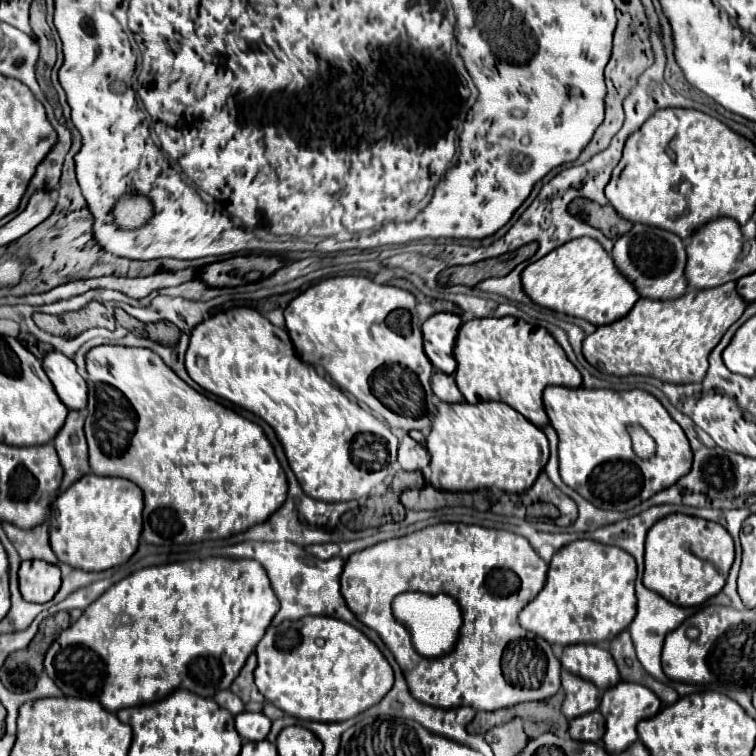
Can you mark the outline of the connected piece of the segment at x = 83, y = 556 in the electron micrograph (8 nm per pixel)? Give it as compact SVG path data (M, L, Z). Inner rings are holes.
M93 472L57 496L51 506L49 534L57 558L73 568L101 572L125 564L137 550L143 526L143 490L127 478L107 478Z

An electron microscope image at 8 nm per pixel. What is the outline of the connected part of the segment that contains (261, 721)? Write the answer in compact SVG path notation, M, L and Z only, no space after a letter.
M241 712L235 716L235 728L243 740L259 742L265 740L271 730L271 720L265 714L253 714L253 712Z

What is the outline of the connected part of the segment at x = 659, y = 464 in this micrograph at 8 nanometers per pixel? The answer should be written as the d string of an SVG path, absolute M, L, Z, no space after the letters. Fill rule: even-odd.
M551 386L543 392L543 402L551 426L559 434L559 472L563 482L597 508L621 510L621 512L635 508L643 500L649 500L653 494L673 486L673 482L677 482L691 470L693 452L689 440L685 438L685 432L677 422L673 422L673 418L669 418L669 412L661 406L661 402L657 402L657 398L653 398L645 390L615 392L615 390L589 390L583 386L581 388ZM627 424L639 424L655 438L657 454L651 460L641 460L633 454Z

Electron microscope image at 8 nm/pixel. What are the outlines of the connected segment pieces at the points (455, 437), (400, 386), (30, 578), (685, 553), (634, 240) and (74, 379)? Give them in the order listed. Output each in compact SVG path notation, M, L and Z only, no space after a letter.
M441 402L425 446L431 454L433 474L429 482L443 490L497 486L505 492L523 494L533 486L549 460L549 440L545 432L525 420L525 416L515 412L505 402Z
M337 276L327 278L293 298L285 310L285 324L297 354L305 362L315 366L319 366L321 360L325 374L329 374L341 390L351 394L371 412L381 414L381 404L385 404L387 408L403 416L431 418L435 414L435 406L431 400L433 364L423 350L421 320L417 316L415 304L415 296L397 286L377 284L365 276Z
M25 560L19 568L19 590L27 602L49 602L61 586L61 570L49 562Z
M671 514L655 522L645 544L643 584L649 590L677 602L677 606L701 606L725 586L733 564L733 538L721 526L687 514Z
M635 224L631 232L615 242L613 248L613 260L619 272L637 288L643 298L653 300L675 300L685 294L685 258L685 242L677 234L645 224Z
M47 352L43 356L43 370L69 410L83 410L87 406L87 384L71 358L61 352Z

